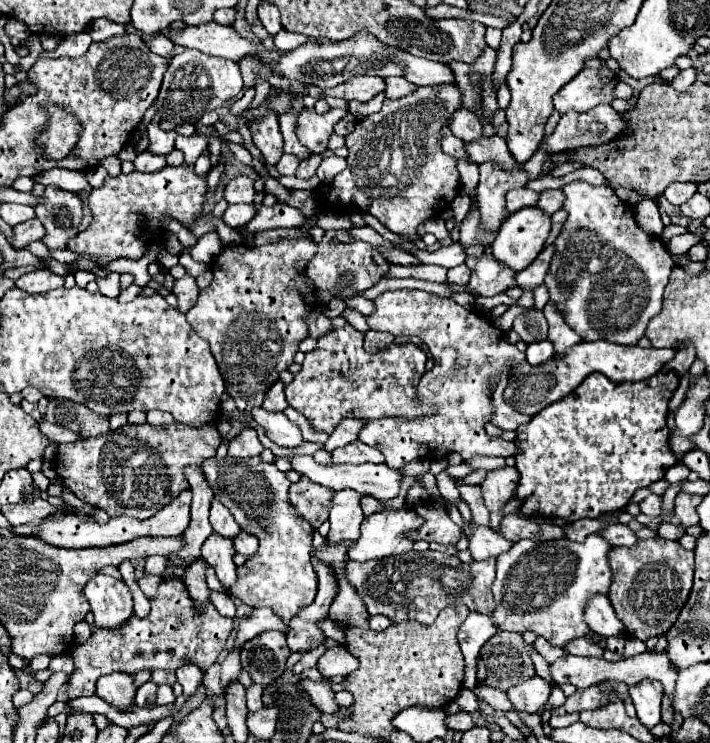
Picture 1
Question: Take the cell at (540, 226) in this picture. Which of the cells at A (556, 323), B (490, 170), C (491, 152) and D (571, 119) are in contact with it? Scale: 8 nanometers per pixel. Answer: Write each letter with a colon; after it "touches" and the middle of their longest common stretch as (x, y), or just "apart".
A: apart
B: touches (502, 223)
C: apart
D: apart

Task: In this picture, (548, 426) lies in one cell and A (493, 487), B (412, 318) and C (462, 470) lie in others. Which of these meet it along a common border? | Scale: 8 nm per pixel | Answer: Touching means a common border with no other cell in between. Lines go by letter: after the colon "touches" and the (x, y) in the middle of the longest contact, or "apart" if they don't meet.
A: touches (518, 481)
B: touches (518, 447)
C: apart

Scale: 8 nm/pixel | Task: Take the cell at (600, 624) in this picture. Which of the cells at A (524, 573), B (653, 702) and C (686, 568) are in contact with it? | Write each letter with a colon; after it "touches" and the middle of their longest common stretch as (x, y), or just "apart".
A: touches (585, 605)
B: apart
C: touches (616, 616)

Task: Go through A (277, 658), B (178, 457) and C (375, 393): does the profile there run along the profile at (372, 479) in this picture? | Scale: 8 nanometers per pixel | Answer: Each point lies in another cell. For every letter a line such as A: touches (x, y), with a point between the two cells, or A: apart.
A: apart
B: apart
C: apart

